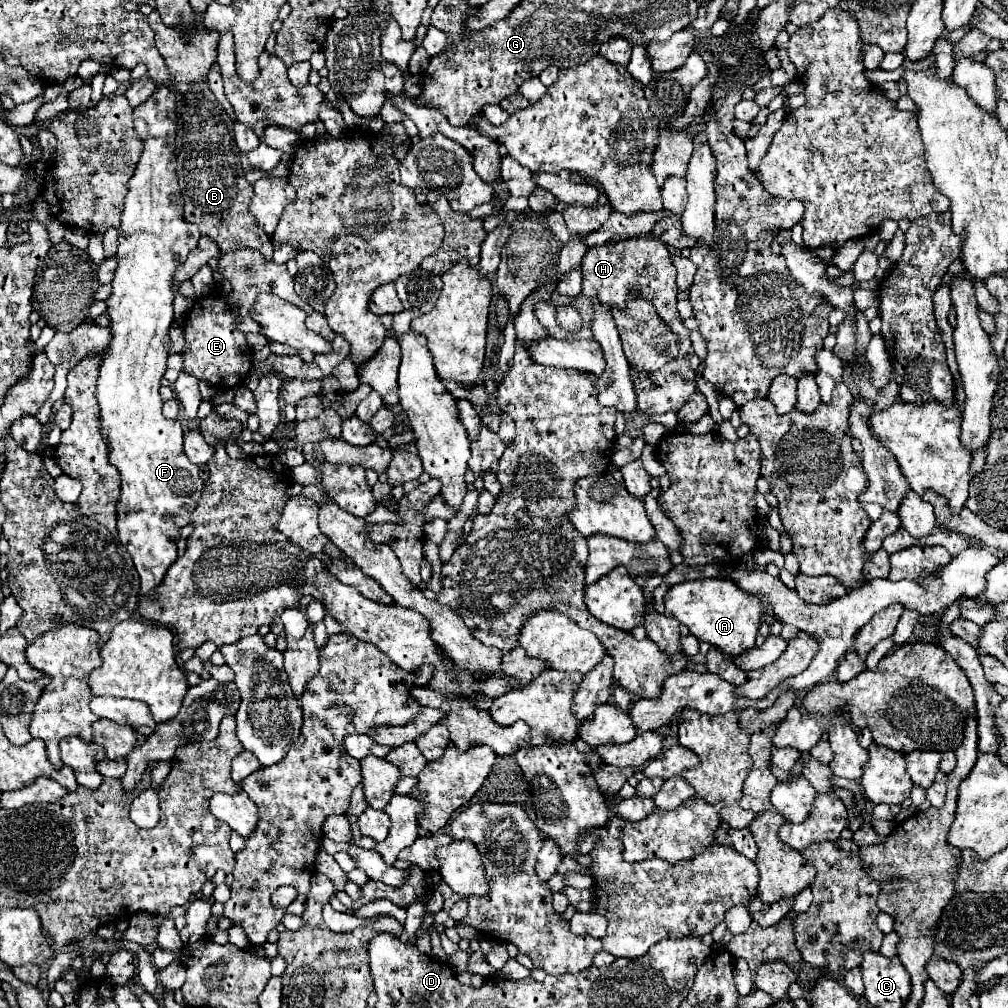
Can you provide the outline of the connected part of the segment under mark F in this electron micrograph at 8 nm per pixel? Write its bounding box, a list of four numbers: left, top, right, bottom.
[97,85,203,597]

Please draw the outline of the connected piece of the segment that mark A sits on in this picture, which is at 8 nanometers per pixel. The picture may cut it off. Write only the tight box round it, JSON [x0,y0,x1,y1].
[665,577,763,655]

